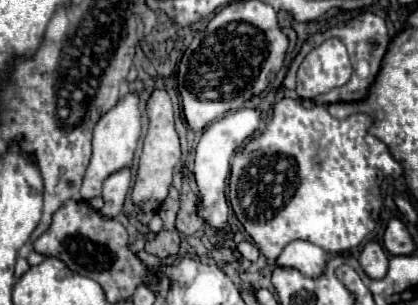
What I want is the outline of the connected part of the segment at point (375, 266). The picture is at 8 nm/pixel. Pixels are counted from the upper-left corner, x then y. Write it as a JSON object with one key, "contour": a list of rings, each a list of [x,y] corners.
{"contour":[[[367,242],[361,256],[359,256],[361,268],[371,278],[383,278],[387,272],[387,252],[377,242]]]}

